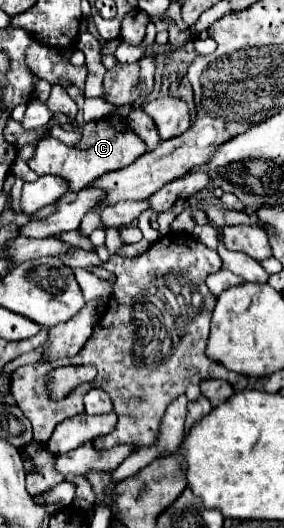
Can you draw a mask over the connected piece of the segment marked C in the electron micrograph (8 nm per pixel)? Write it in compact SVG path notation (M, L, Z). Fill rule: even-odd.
M101 118L97 122L91 120L83 126L83 136L77 146L67 146L57 138L39 140L37 152L27 164L37 176L53 174L53 176L63 178L69 184L69 190L81 190L81 188L87 188L99 176L103 176L105 172L129 166L141 154L145 154L145 144L131 132L131 128L125 126L125 128L115 130L115 126L111 126L107 118ZM99 124L103 128L99 128Z

